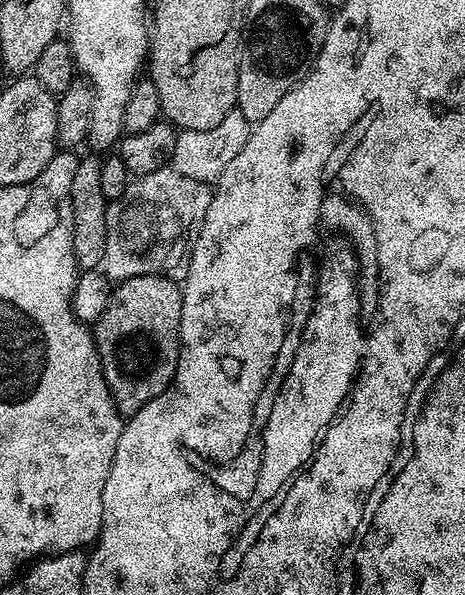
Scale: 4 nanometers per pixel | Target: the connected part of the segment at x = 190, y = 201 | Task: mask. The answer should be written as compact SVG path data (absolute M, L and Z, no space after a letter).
M170 166L132 179L125 194L107 205L102 273L111 282L138 276L186 280L191 247L203 229L212 191L211 184L185 178L185 174Z

